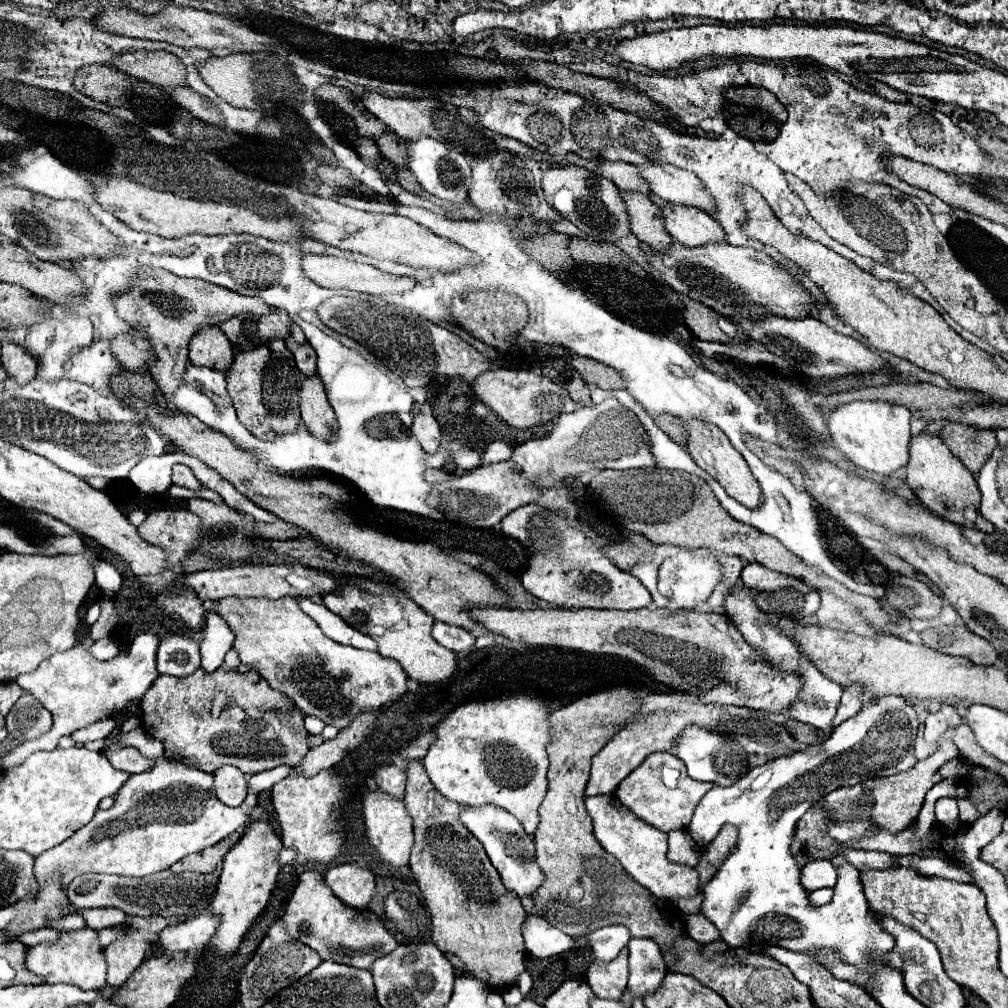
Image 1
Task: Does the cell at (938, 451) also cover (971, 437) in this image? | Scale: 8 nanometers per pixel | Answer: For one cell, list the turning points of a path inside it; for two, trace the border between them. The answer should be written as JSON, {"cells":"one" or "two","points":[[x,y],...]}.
{"cells":"two","points":[[927,430],[940,435],[946,441],[949,449],[976,476]]}

